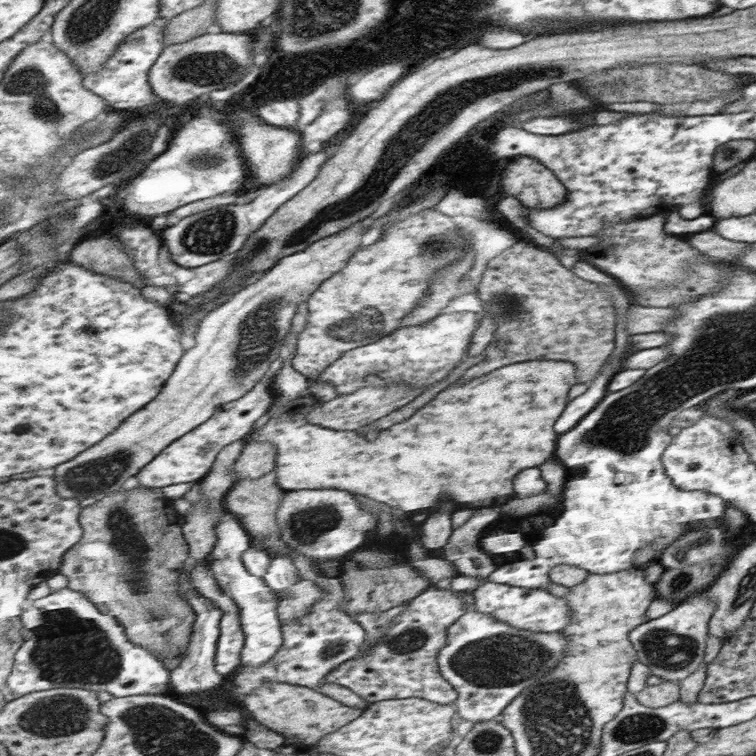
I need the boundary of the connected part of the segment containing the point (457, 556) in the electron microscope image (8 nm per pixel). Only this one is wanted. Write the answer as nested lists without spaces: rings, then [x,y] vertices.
[[[480,508],[468,518],[468,522],[454,530],[450,542],[444,546],[444,558],[448,558],[460,575],[487,578],[498,566],[478,548],[482,528],[496,520],[500,508]]]

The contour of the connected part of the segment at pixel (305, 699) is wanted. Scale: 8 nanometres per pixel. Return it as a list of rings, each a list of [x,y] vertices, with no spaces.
[[[268,682],[245,700],[245,706],[255,720],[266,724],[285,738],[300,738],[304,746],[312,748],[330,734],[342,730],[348,722],[356,720],[362,709],[344,707],[342,702],[327,696],[319,689],[286,682]]]

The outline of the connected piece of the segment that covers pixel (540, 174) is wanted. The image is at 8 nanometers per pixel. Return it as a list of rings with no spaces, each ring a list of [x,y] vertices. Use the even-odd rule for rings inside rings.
[[[515,157],[502,172],[500,190],[513,195],[530,208],[552,208],[566,200],[567,191],[560,180],[540,161]]]

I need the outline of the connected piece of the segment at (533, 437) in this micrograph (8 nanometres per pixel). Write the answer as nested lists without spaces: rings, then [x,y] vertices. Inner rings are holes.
[[[550,359],[528,360],[504,366],[496,370],[492,378],[490,374],[484,374],[464,384],[450,384],[444,390],[444,396],[440,392],[428,406],[422,406],[416,414],[412,414],[408,422],[404,420],[388,430],[382,430],[376,442],[358,437],[355,431],[339,432],[310,423],[308,414],[321,401],[308,392],[293,400],[284,400],[284,396],[277,393],[270,420],[260,431],[250,436],[248,442],[278,444],[280,453],[276,473],[278,482],[285,491],[346,490],[412,514],[418,510],[434,508],[444,498],[464,504],[508,496],[514,492],[514,476],[520,470],[540,466],[552,456],[556,448],[556,434],[552,426],[564,410],[564,396],[568,396],[568,390],[579,383],[579,375],[574,363]]]

